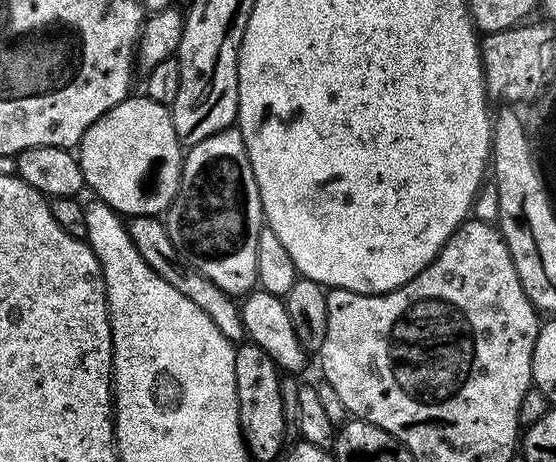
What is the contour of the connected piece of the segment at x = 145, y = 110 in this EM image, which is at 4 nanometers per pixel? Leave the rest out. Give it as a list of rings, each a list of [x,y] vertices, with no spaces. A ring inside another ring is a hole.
[[[131,94],[126,99],[121,100],[116,106],[112,106],[112,110],[108,110],[100,118],[96,118],[96,122],[92,122],[92,126],[88,128],[84,134],[84,138],[78,143],[76,155],[78,157],[78,165],[82,171],[82,182],[87,189],[91,188],[95,192],[97,199],[101,203],[107,204],[113,212],[117,212],[126,218],[133,218],[136,216],[157,216],[161,217],[169,208],[171,202],[176,198],[178,187],[182,181],[182,161],[184,159],[184,145],[179,140],[176,134],[176,126],[172,126],[172,118],[170,117],[170,109],[164,103],[161,104],[161,99],[155,98],[150,94]]]

